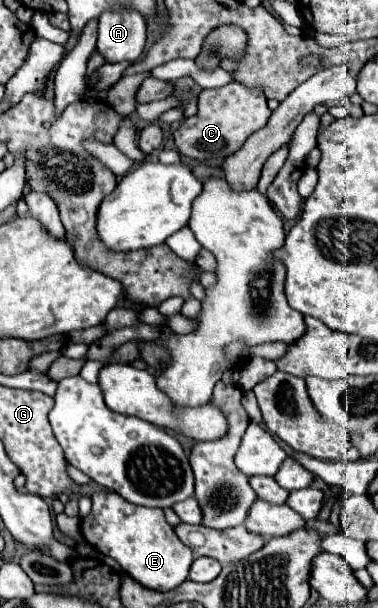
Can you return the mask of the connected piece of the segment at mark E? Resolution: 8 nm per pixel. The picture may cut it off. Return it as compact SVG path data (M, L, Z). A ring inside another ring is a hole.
M100 492L92 496L92 512L80 522L80 530L90 546L104 556L114 558L130 578L158 592L178 588L188 578L190 564L194 562L192 550L182 544L160 508L136 506L122 500L116 492Z

